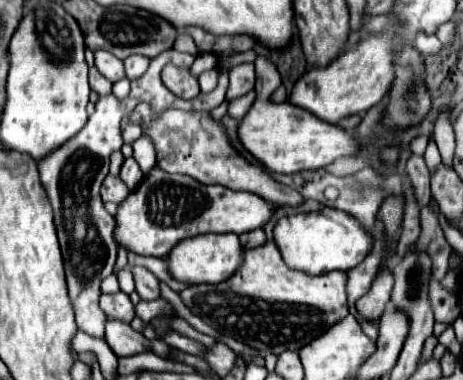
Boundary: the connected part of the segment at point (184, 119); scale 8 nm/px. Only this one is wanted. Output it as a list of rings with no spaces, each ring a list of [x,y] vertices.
[[[166,110],[162,112],[162,116],[152,118],[148,126],[142,124],[142,118],[138,112],[132,112],[130,122],[140,124],[144,134],[148,134],[154,140],[156,164],[166,172],[188,174],[202,184],[220,184],[220,186],[228,186],[230,190],[246,190],[246,192],[262,196],[264,200],[276,206],[300,206],[304,202],[304,198],[300,198],[296,190],[272,180],[260,166],[252,166],[250,162],[246,162],[230,146],[222,124],[212,120],[208,112]]]

